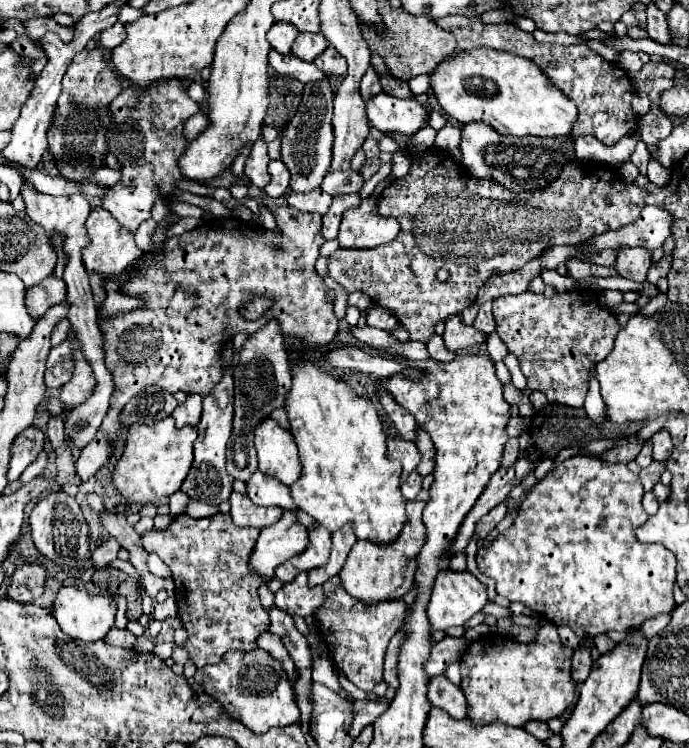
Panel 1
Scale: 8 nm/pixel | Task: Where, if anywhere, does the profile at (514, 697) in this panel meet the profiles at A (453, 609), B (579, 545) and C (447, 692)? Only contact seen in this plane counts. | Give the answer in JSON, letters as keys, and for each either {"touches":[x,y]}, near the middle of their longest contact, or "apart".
{"A":"apart","B":{"touches":[550,622]},"C":{"touches":[465,699]}}

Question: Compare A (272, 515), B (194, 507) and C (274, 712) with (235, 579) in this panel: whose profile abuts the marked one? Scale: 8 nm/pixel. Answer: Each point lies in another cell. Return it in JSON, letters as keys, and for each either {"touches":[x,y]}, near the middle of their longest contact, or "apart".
{"A":{"touches":[242,525]},"B":{"touches":[200,518]},"C":{"touches":[225,655]}}

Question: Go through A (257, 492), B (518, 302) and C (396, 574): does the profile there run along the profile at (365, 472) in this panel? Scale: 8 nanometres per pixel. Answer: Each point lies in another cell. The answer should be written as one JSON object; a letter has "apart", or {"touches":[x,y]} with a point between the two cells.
{"A":{"touches":[291,497]},"B":"apart","C":{"touches":[398,533]}}

